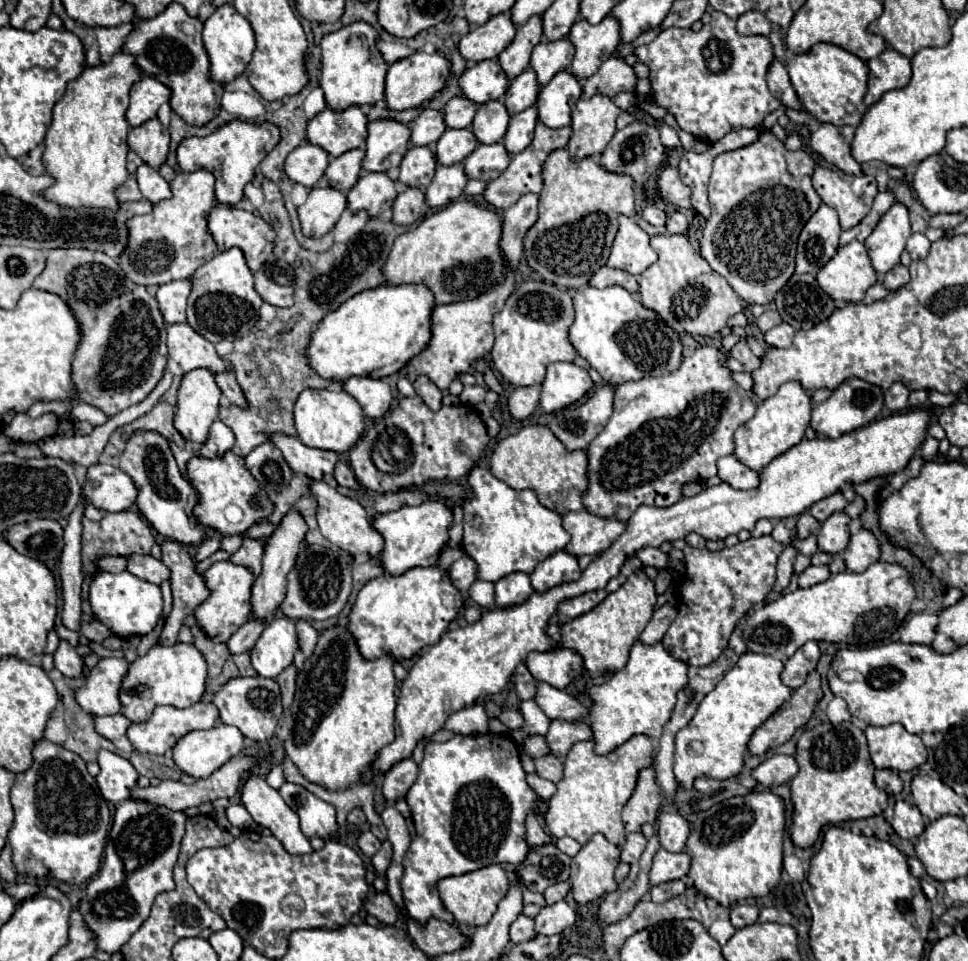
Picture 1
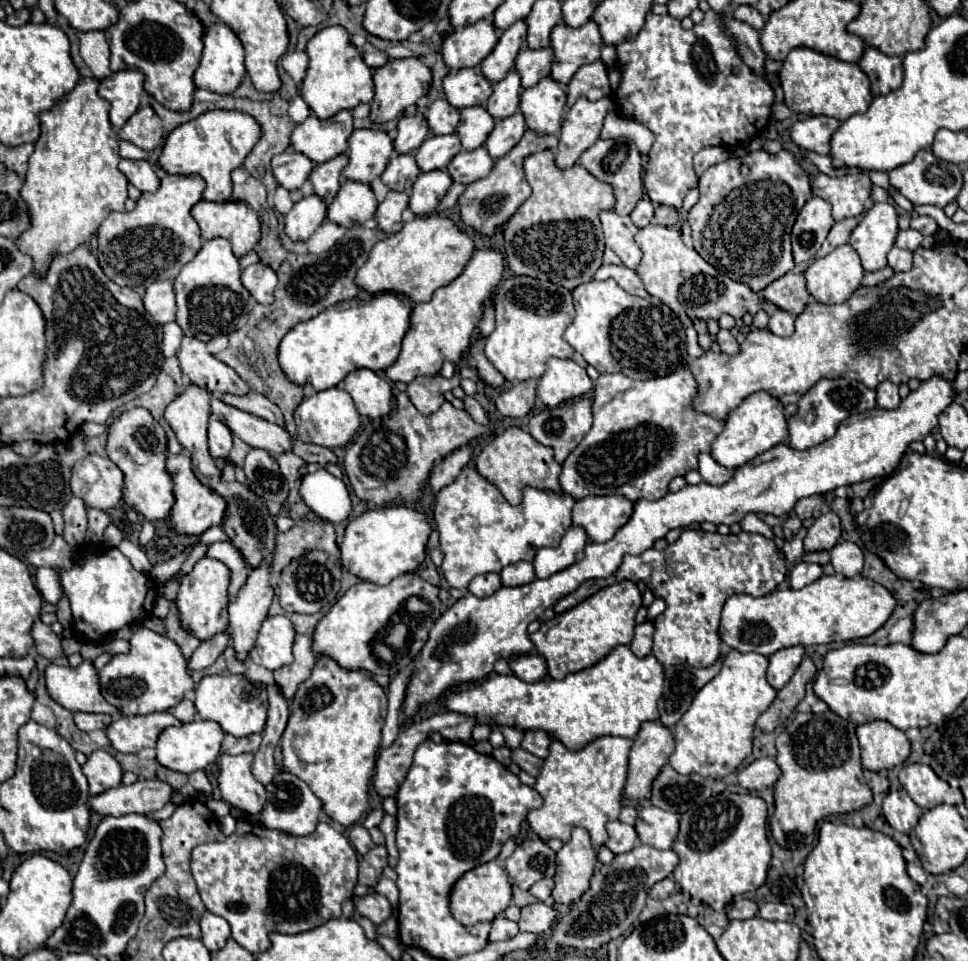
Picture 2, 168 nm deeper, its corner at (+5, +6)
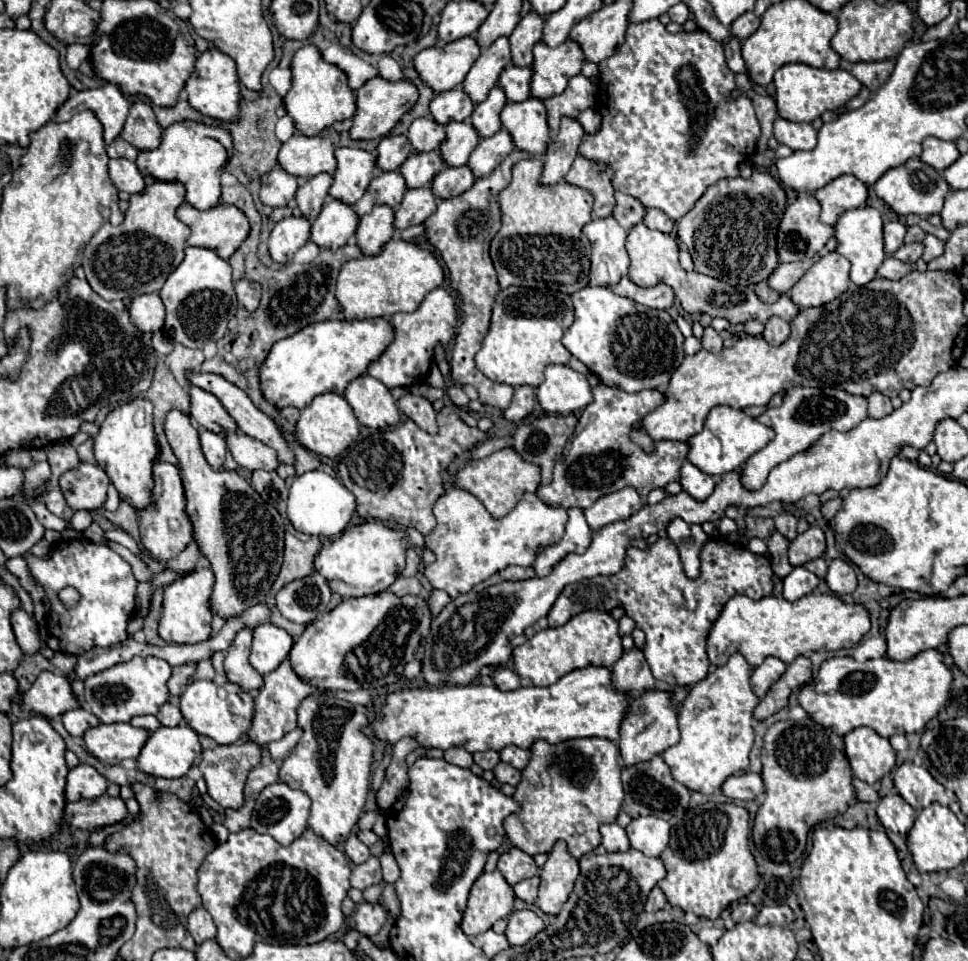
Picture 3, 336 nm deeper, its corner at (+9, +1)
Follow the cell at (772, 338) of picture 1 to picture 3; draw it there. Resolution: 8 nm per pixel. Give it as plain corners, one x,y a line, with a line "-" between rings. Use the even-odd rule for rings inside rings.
770,317
766,323
766,329
762,333
762,337
770,343
770,345
782,345
790,335
790,323
778,319
778,317

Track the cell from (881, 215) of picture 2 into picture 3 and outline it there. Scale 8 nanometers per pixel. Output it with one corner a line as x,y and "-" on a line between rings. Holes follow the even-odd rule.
858,207
858,209
844,211
834,225
834,237
836,237
836,253
846,257
852,265
850,281
860,285
860,287
870,283
876,277
876,271
884,261
882,215
880,215
880,211
872,209
872,207

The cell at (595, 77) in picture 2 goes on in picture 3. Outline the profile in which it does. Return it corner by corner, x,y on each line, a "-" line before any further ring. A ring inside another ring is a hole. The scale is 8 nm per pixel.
584,75
572,77
564,93
544,99
550,131
556,133
562,117
576,119
584,109
592,107
592,103
594,103
594,83

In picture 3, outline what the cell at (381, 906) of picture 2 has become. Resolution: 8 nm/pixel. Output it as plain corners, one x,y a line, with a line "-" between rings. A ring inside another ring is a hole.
366,901
356,905
354,923
356,923
358,933
362,933
366,937
374,937
382,929
384,921
386,921
386,911
380,905
372,905

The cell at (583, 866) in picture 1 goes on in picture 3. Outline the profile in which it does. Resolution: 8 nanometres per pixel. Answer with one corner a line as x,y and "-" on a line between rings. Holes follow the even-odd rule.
556,841
540,875
538,907
548,915
558,915
578,877
578,861
568,853
564,841

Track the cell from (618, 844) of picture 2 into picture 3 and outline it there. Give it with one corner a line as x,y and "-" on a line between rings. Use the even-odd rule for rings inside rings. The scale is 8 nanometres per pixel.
618,823
602,825
602,827
600,827
600,835
602,835
602,845
606,847
608,853
614,853
614,851
628,851
628,849
630,849
626,831
624,831

